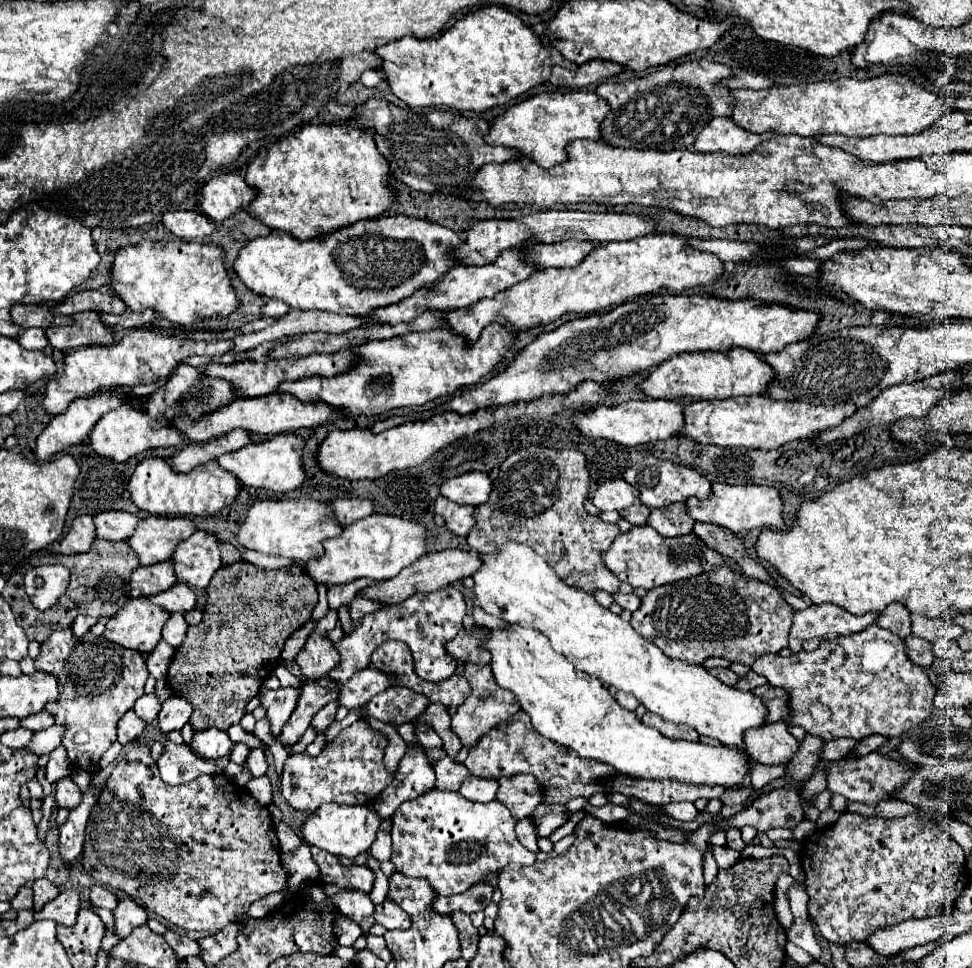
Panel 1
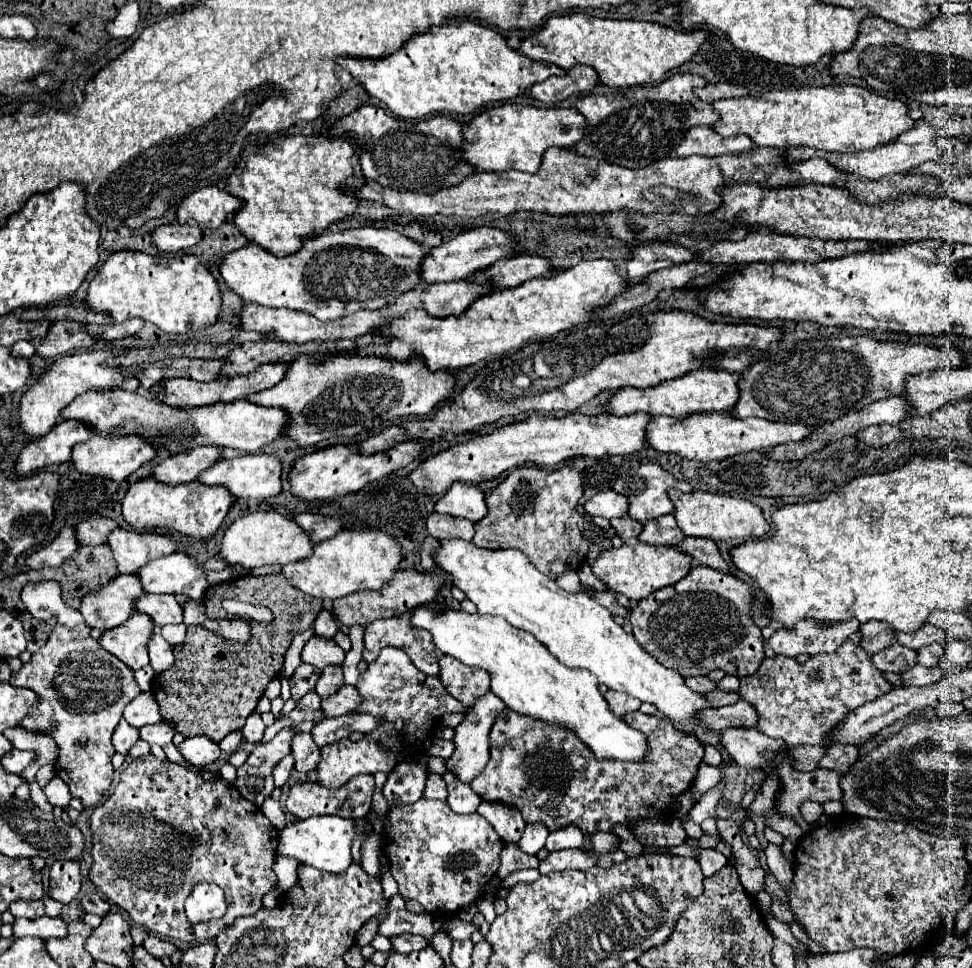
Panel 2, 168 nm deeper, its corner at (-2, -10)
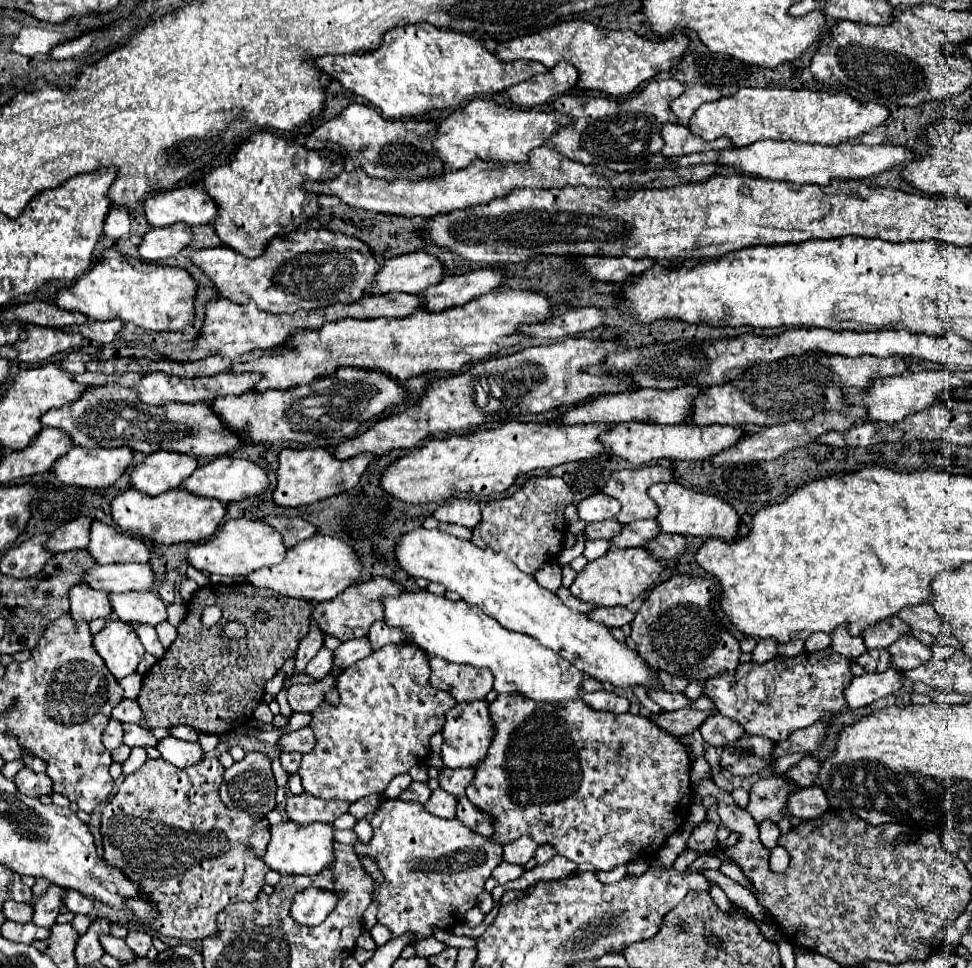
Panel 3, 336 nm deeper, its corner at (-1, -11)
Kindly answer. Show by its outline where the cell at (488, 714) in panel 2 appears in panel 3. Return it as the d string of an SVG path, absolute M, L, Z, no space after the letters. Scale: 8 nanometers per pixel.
M443 767L439 771L439 787L443 791L451 793L453 797L461 797L461 795L465 795L465 789L467 789L469 781L473 779L473 773L475 773L473 767L469 767L469 769Z

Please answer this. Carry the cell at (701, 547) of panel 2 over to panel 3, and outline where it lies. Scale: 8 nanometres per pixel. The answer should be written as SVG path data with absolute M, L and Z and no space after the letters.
M661 533L657 539L649 541L645 545L645 549L655 555L657 559L677 559L687 547L687 541L685 537L681 535L667 535L667 533Z

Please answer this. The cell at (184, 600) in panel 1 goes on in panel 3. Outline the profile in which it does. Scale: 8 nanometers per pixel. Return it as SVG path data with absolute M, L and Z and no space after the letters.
M127 591L109 595L113 613L125 623L157 625L167 619L165 603L153 591Z

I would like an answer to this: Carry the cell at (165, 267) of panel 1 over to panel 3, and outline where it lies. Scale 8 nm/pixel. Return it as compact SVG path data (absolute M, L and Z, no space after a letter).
M115 249L101 253L99 261L71 287L57 289L55 303L67 311L79 311L89 319L121 319L145 331L177 331L193 321L193 295L197 283L181 267L167 267L123 257Z

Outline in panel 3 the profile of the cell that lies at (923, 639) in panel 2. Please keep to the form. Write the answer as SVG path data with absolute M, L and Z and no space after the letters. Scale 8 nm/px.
M887 617L877 625L871 625L869 629L865 629L861 637L867 649L885 649L901 635L909 635L909 625L905 625L899 617Z

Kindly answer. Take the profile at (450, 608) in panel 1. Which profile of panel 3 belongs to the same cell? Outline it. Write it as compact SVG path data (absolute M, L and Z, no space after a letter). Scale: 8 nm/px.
M377 621L371 629L369 629L369 641L373 645L373 651L389 645L389 643L405 643L405 637L401 637L401 633L397 633L397 629L389 629L383 621Z

